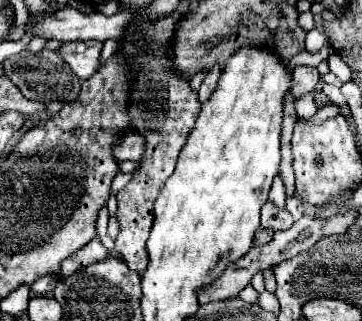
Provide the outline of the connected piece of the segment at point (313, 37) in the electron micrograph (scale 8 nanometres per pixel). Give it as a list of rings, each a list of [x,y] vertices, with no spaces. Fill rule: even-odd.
[[[311,30],[311,32],[307,32],[305,48],[307,48],[309,52],[317,52],[317,50],[321,50],[325,45],[327,45],[327,38],[325,35],[321,34],[319,30]]]

